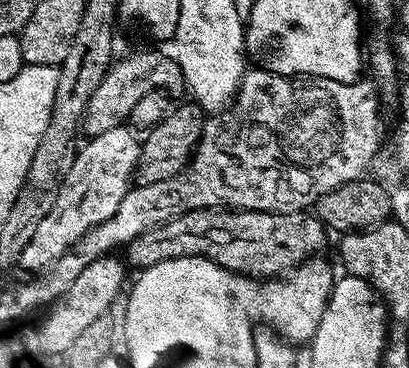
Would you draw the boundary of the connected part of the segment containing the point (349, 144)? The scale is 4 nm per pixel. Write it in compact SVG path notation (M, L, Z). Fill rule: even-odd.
M252 66L240 79L239 104L240 109L236 113L233 111L227 117L229 120L217 132L212 122L205 123L192 159L178 175L166 178L166 182L136 184L129 188L118 210L114 210L114 214L106 218L106 222L94 226L94 230L86 230L86 234L82 234L82 238L78 238L78 242L73 244L72 251L62 254L58 262L28 278L16 292L17 310L39 313L47 309L63 292L70 290L74 278L78 278L78 274L82 274L82 270L86 270L90 262L109 255L115 244L127 246L138 234L190 210L219 208L246 212L302 212L311 209L320 197L330 194L330 190L351 180L361 179L371 169L372 160L382 148L382 104L378 99L375 83L368 78L358 78L352 84L347 84L334 82L322 74L281 74Z

